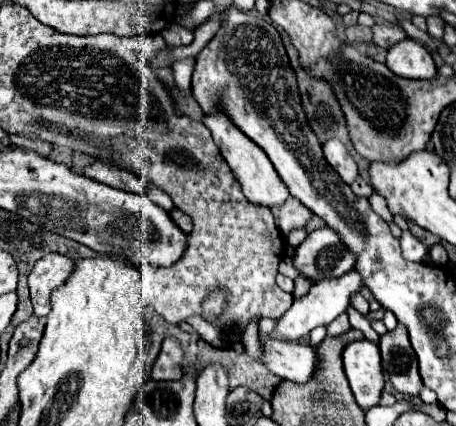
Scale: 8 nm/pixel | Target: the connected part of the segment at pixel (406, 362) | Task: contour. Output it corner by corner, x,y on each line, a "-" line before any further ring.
398,325
394,331
388,331
380,339
382,367
400,393
418,395
422,387
422,379
418,373
418,359
410,345
408,331
404,325

